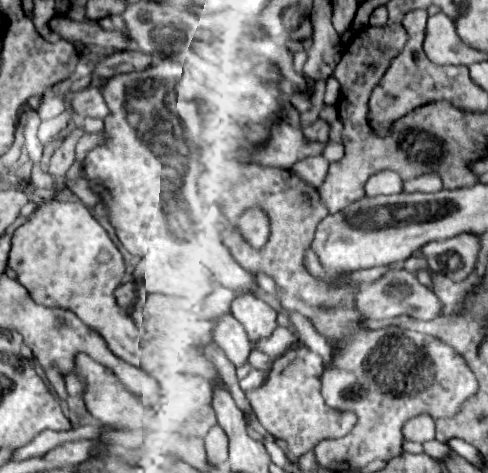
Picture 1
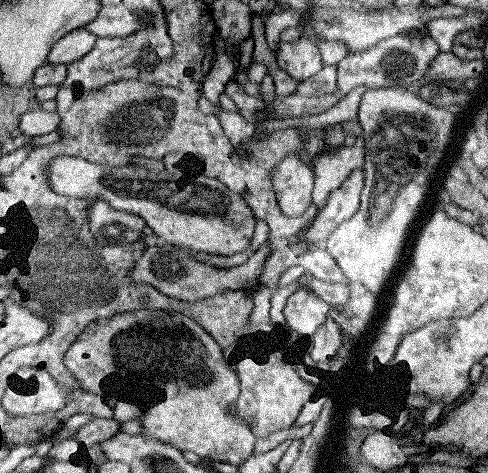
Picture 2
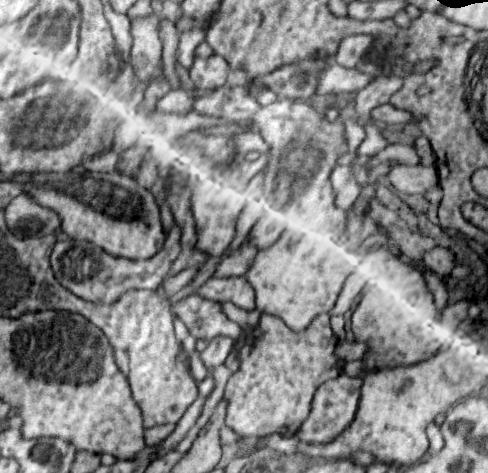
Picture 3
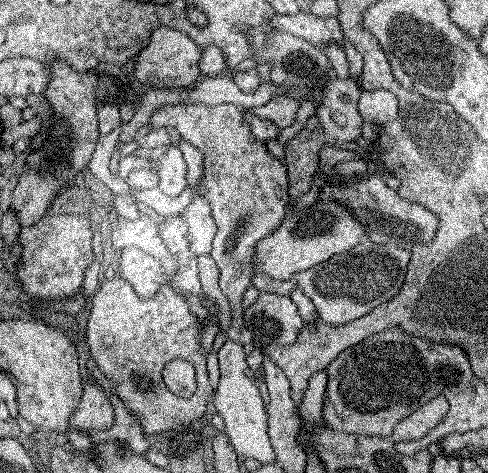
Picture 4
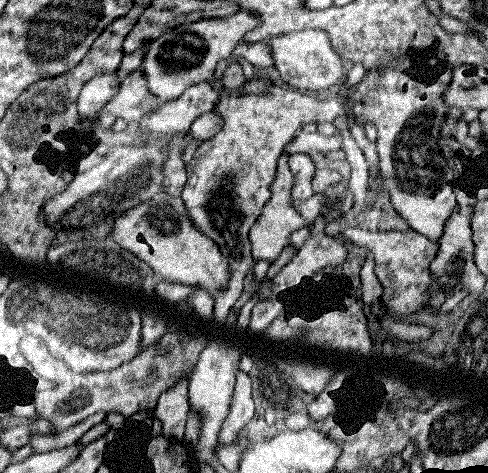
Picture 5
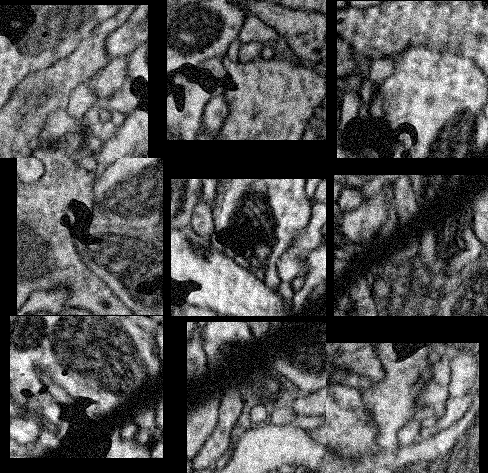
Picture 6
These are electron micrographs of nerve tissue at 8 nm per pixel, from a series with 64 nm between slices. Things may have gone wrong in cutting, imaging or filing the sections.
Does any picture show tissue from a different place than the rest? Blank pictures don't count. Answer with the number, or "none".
none

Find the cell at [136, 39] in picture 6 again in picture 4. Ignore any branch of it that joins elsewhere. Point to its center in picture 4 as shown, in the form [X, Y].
[316, 31]

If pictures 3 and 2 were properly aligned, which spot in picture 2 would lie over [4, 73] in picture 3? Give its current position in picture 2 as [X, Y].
[83, 75]

